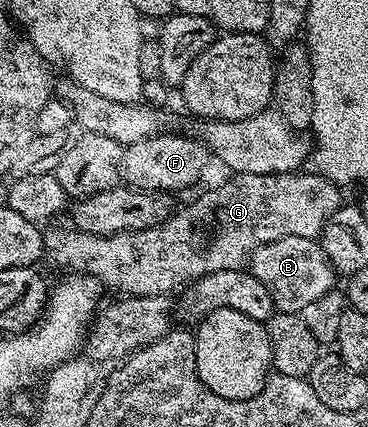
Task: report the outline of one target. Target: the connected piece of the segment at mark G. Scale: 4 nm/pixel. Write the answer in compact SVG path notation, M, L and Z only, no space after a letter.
M310 170L285 172L284 174L231 175L219 188L203 194L187 208L179 207L169 223L162 227L137 232L115 232L113 236L97 236L79 232L73 226L54 228L44 236L44 256L58 268L71 268L74 274L89 276L95 281L115 288L118 294L132 296L160 296L170 294L173 288L181 289L202 276L216 274L216 270L242 270L247 267L250 256L260 246L276 242L280 238L295 236L309 240L321 237L324 226L338 214L344 200L339 185L321 174Z

